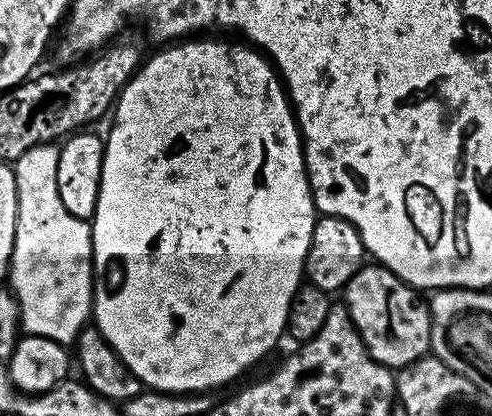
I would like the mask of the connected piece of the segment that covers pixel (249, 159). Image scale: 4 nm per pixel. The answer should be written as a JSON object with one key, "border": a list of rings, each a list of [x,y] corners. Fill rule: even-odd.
{"border":[[[192,38],[192,39],[189,39],[189,40],[188,40],[188,41],[187,41],[187,42],[176,42],[176,43],[173,43],[173,44],[172,44],[172,45],[171,45],[171,46],[164,46],[164,47],[161,47],[161,48],[164,48],[164,49],[162,49],[162,50],[161,50],[161,52],[156,52],[156,53],[154,53],[154,54],[153,54],[153,56],[152,56],[152,57],[150,57],[150,58],[149,58],[149,60],[148,60],[148,57],[147,57],[147,59],[145,59],[145,60],[144,60],[144,61],[143,61],[143,63],[141,63],[141,65],[140,65],[140,67],[139,67],[139,68],[137,68],[137,69],[136,69],[136,72],[135,72],[135,73],[134,73],[134,75],[132,75],[132,78],[131,78],[131,80],[129,80],[129,81],[128,81],[128,83],[127,83],[127,84],[125,84],[125,85],[124,85],[124,89],[123,89],[123,90],[121,90],[121,92],[120,92],[120,95],[119,95],[119,97],[118,97],[118,99],[117,99],[117,101],[116,101],[116,103],[115,103],[115,105],[114,105],[114,116],[115,116],[115,112],[116,112],[116,121],[114,121],[114,122],[113,122],[113,124],[112,124],[112,129],[110,129],[110,130],[109,130],[109,132],[108,132],[108,134],[107,134],[107,133],[106,133],[106,143],[105,143],[105,145],[104,145],[104,164],[103,164],[103,165],[102,165],[102,166],[101,166],[101,176],[100,176],[100,186],[99,186],[99,192],[98,192],[98,194],[97,194],[97,202],[96,202],[96,210],[95,210],[95,215],[94,215],[94,216],[92,216],[92,218],[91,218],[91,220],[90,220],[90,223],[91,223],[91,226],[92,226],[92,259],[93,259],[93,261],[96,261],[96,262],[98,262],[98,271],[97,271],[97,272],[96,272],[96,273],[95,273],[95,276],[94,276],[94,295],[93,295],[93,298],[92,298],[92,310],[93,310],[93,313],[94,313],[94,326],[95,326],[95,327],[96,327],[96,329],[98,329],[98,330],[99,330],[99,332],[101,332],[101,333],[102,333],[102,335],[103,335],[103,336],[104,336],[104,337],[105,337],[105,338],[106,338],[106,342],[108,342],[108,343],[109,343],[109,344],[110,344],[110,346],[111,346],[111,347],[112,347],[112,348],[113,348],[113,350],[114,350],[114,351],[115,351],[115,352],[116,352],[116,353],[117,353],[117,354],[118,354],[118,358],[122,358],[122,362],[123,362],[123,363],[124,363],[124,365],[126,365],[126,367],[128,367],[128,369],[129,369],[129,370],[131,370],[131,372],[132,372],[132,373],[134,373],[134,375],[136,375],[136,376],[137,376],[137,378],[139,378],[139,380],[140,380],[140,383],[141,383],[141,385],[143,385],[143,387],[144,387],[144,388],[145,388],[145,389],[148,389],[148,390],[155,390],[155,391],[157,391],[157,392],[175,392],[175,393],[177,393],[177,394],[188,394],[188,393],[191,393],[191,392],[192,392],[192,391],[193,391],[193,390],[196,390],[196,389],[200,389],[200,390],[212,390],[212,389],[208,389],[208,388],[212,388],[212,387],[214,387],[214,386],[215,386],[215,384],[224,384],[224,383],[226,383],[226,382],[227,382],[227,380],[232,380],[232,379],[234,379],[234,378],[235,378],[235,376],[236,376],[236,375],[238,375],[238,374],[239,374],[239,372],[240,372],[240,371],[242,371],[242,370],[243,370],[243,368],[244,368],[244,367],[246,367],[246,366],[247,366],[247,364],[248,364],[248,363],[250,363],[250,362],[251,362],[251,360],[260,360],[260,359],[262,359],[262,358],[263,358],[263,356],[264,356],[264,355],[266,355],[266,354],[267,354],[267,352],[268,352],[268,351],[270,351],[270,350],[271,350],[271,348],[272,348],[272,347],[274,347],[274,346],[275,346],[275,344],[276,344],[276,343],[278,343],[278,342],[279,342],[279,340],[280,340],[280,335],[281,335],[281,336],[282,336],[282,337],[283,337],[283,336],[284,336],[284,335],[285,335],[285,332],[286,332],[286,329],[285,329],[285,326],[284,326],[284,323],[285,323],[285,322],[286,322],[286,314],[287,314],[287,313],[288,313],[288,307],[289,307],[289,306],[290,306],[290,302],[291,302],[291,301],[292,301],[292,296],[293,296],[293,295],[294,295],[294,293],[296,293],[296,289],[297,289],[297,288],[299,288],[299,287],[300,287],[300,285],[301,285],[301,283],[302,283],[302,277],[303,277],[303,276],[304,276],[304,259],[305,259],[305,258],[306,258],[306,254],[307,254],[307,253],[308,253],[308,247],[309,247],[309,246],[310,246],[310,238],[311,238],[311,237],[312,237],[312,231],[313,231],[313,230],[314,230],[314,226],[315,226],[315,225],[316,225],[316,221],[317,221],[317,219],[318,219],[318,209],[317,209],[317,206],[316,206],[316,203],[315,203],[315,202],[314,202],[314,201],[313,201],[313,200],[312,200],[312,188],[311,188],[311,186],[310,186],[310,185],[309,185],[309,184],[308,184],[308,172],[307,172],[307,170],[305,170],[305,169],[304,169],[304,142],[303,142],[303,139],[302,139],[302,137],[301,137],[301,134],[300,134],[300,125],[299,125],[299,124],[297,124],[297,122],[296,122],[296,113],[295,113],[295,111],[294,111],[294,109],[293,109],[293,107],[292,107],[292,105],[291,105],[291,103],[290,103],[290,101],[289,101],[289,98],[288,98],[288,94],[287,94],[287,91],[286,91],[286,89],[285,89],[285,87],[284,87],[284,85],[283,85],[283,83],[281,83],[281,81],[280,81],[280,80],[279,80],[279,79],[277,79],[277,76],[278,76],[278,73],[277,73],[277,71],[276,71],[276,69],[275,69],[275,67],[273,67],[273,65],[272,65],[272,64],[271,64],[271,63],[270,63],[270,61],[269,61],[269,59],[268,59],[268,57],[267,57],[267,56],[265,56],[265,55],[264,55],[264,53],[263,53],[263,52],[261,52],[261,51],[259,51],[259,50],[257,50],[257,49],[256,49],[256,48],[255,48],[255,47],[252,47],[252,46],[249,46],[249,45],[248,45],[248,44],[247,44],[247,43],[244,43],[244,42],[239,42],[239,43],[240,43],[240,44],[223,44],[223,42],[222,42],[222,41],[220,41],[220,40],[196,40],[196,39],[200,39],[200,38]]]}

